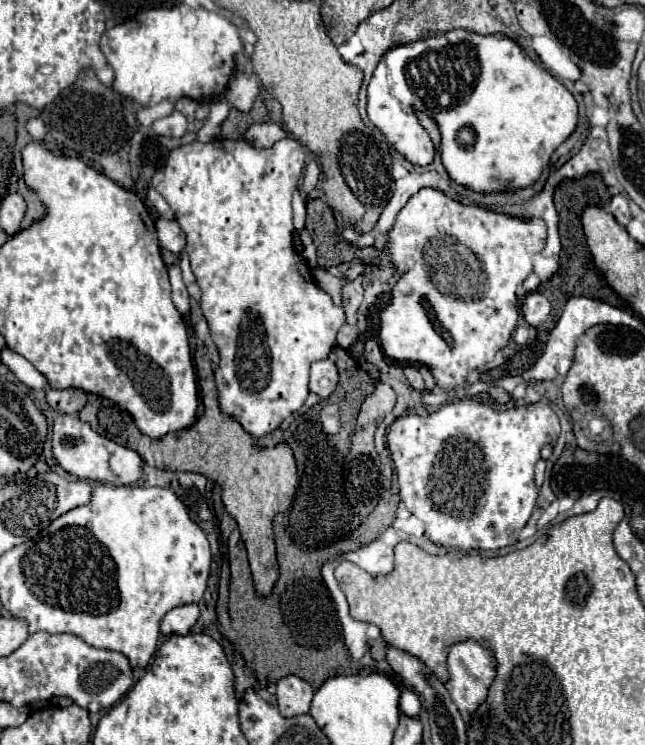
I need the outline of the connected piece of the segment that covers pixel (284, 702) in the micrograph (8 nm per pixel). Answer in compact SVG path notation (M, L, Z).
M286 676L278 682L278 690L276 690L278 708L280 714L286 718L308 714L312 696L314 696L312 686L298 676Z

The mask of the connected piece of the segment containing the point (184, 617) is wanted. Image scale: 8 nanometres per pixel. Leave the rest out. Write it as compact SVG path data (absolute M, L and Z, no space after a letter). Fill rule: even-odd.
M186 604L170 610L160 624L162 634L188 634L198 620L198 604Z

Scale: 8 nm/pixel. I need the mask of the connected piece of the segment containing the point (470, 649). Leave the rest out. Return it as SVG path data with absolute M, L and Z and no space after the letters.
M466 640L466 642L458 642L450 648L450 654L448 654L448 670L450 670L450 680L446 682L446 688L452 696L452 700L458 704L458 710L462 712L462 718L464 722L468 724L470 720L470 714L484 702L486 698L486 692L488 692L488 686L492 684L494 680L494 658L492 654L482 648L476 640Z

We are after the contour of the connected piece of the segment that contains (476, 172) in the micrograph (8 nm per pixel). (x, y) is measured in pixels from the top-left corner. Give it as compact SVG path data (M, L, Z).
M448 30L436 36L428 36L428 38L420 38L414 42L408 42L406 46L394 46L394 50L388 50L382 56L382 62L378 62L376 70L374 70L374 78L368 84L368 118L370 122L386 136L386 140L400 152L404 154L412 164L428 164L432 160L432 140L428 136L428 132L422 128L422 124L416 118L416 112L424 112L426 116L430 116L442 134L442 164L448 170L450 178L456 180L458 184L472 188L474 192L496 192L496 190L518 190L518 188L526 188L530 184L534 184L544 166L550 160L550 154L574 132L576 122L578 122L578 104L574 100L574 96L552 76L548 74L542 66L538 66L534 60L530 60L530 56L510 38L506 38L504 34L492 34L492 36L480 36L468 30Z

